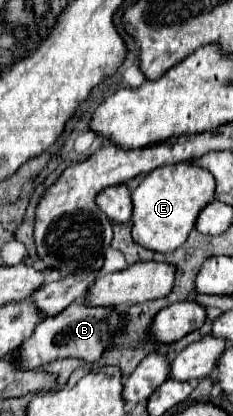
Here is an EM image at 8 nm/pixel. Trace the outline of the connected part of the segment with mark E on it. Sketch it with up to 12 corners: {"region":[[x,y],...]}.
{"region":[[193,163],[153,169],[131,193],[133,241],[187,241],[215,179]]}

